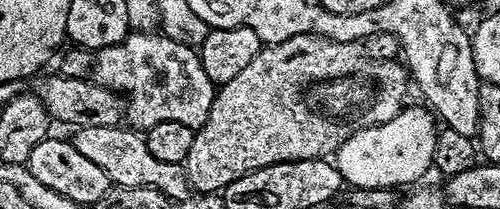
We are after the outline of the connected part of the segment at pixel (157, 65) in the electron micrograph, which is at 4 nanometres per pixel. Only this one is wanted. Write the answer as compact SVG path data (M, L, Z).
M132 30L119 44L113 46L94 50L75 46L70 50L72 52L63 60L62 75L86 78L92 84L119 93L125 101L126 123L136 130L152 128L157 126L157 122L185 122L185 126L198 130L209 118L217 86L209 78L209 74L205 74L195 48L173 42L173 38L162 34Z

